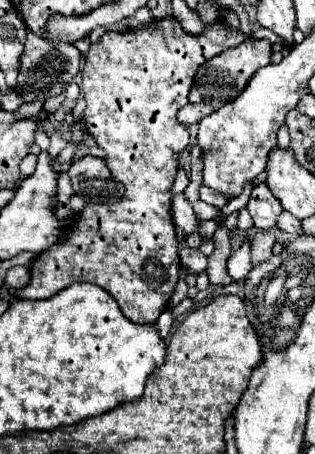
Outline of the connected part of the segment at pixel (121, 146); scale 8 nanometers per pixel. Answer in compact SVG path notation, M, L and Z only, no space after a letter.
M164 17L152 19L146 27L134 31L104 33L100 43L90 47L82 71L82 93L86 99L82 123L94 137L96 145L104 149L104 161L108 163L110 173L124 183L126 195L120 203L110 205L108 209L104 209L104 205L100 209L100 205L88 203L78 215L74 215L70 225L62 231L64 239L58 239L50 249L46 249L46 253L36 255L30 265L30 285L16 289L16 299L44 299L76 281L88 281L108 291L130 321L154 323L158 319L158 315L168 307L168 299L180 279L178 239L170 209L170 185L178 171L180 153L188 147L188 129L178 123L176 113L188 103L188 91L198 67L218 53L240 45L242 39L246 39L246 35L240 29L220 19L200 35L190 35L182 29L178 19Z

